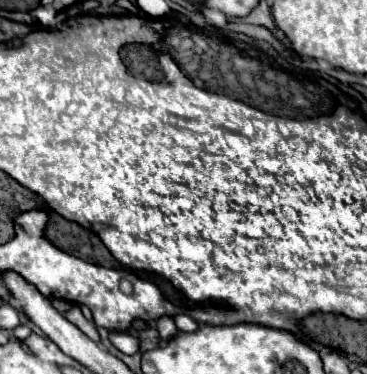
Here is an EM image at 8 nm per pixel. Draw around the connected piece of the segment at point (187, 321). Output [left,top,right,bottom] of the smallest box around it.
[173,314,199,332]

